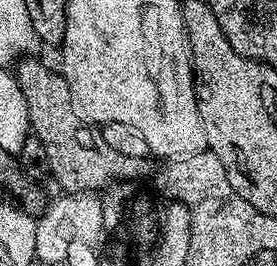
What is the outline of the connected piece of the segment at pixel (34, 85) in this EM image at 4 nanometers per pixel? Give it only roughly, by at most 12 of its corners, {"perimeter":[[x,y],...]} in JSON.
{"perimeter":[[17,61],[30,131],[63,193],[137,181],[150,168],[104,142],[66,77]]}

